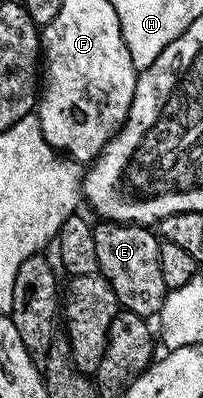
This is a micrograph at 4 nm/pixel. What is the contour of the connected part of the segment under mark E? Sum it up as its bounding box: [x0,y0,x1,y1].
[92,222,169,320]

